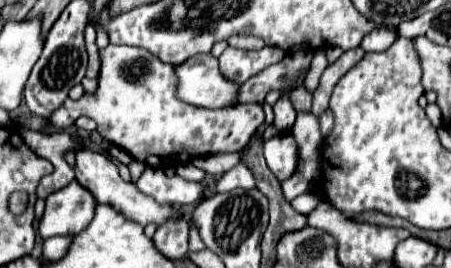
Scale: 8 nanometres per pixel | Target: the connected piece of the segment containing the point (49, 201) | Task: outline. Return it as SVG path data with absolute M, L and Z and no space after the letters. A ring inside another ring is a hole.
M72 180L66 188L46 198L46 210L38 226L40 236L44 240L52 236L76 236L92 222L96 204L96 198Z

